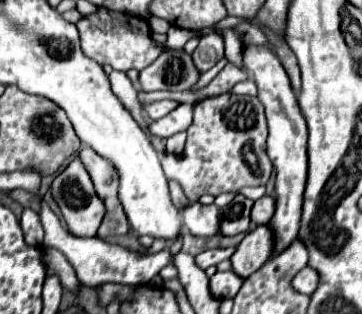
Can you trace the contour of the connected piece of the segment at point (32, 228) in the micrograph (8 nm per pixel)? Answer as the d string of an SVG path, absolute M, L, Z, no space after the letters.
M26 208L20 217L25 242L31 246L42 245L44 229L37 212Z

